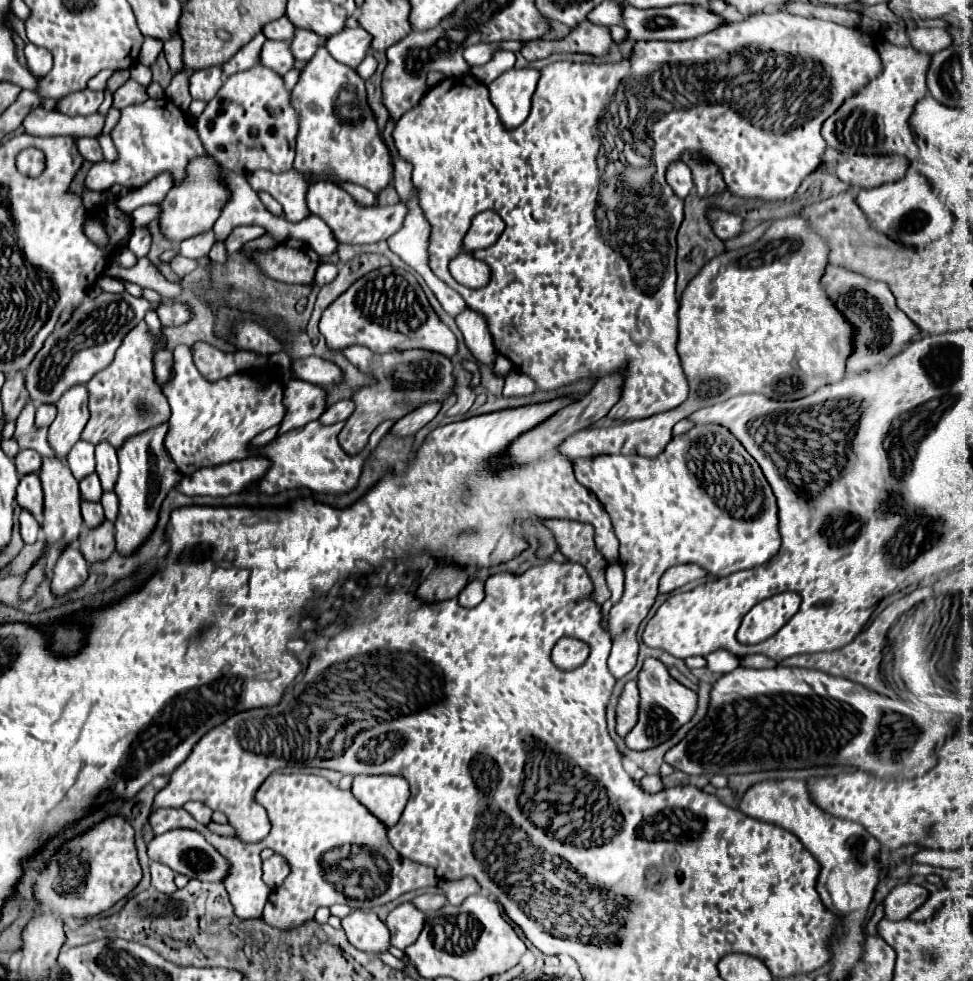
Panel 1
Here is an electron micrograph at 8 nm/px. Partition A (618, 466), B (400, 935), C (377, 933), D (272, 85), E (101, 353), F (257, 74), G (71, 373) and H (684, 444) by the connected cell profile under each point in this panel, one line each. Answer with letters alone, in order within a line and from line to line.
A H
B
C
D F
E G

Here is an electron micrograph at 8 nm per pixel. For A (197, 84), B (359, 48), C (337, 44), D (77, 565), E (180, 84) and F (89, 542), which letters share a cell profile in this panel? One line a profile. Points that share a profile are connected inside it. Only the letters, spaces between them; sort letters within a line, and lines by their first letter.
A
B C
D
E
F

